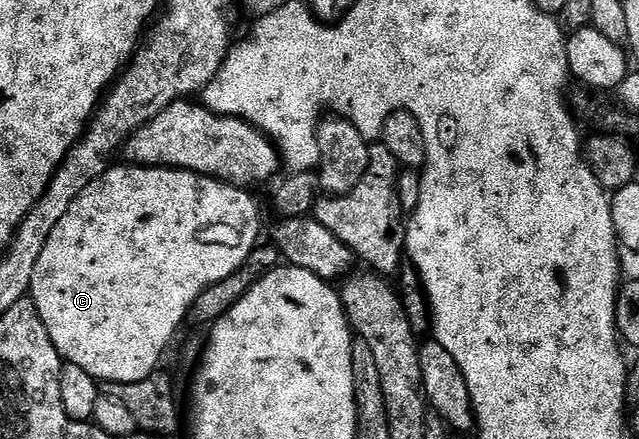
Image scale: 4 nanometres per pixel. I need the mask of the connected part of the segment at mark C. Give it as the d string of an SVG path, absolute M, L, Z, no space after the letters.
M109 166L98 181L90 181L82 193L66 209L66 217L54 225L54 233L50 233L50 241L42 249L42 257L38 257L38 265L34 265L32 290L30 298L38 309L38 317L42 317L42 325L46 325L46 333L50 333L50 341L58 349L64 363L78 365L78 369L86 369L90 377L104 383L133 383L150 377L157 370L160 358L168 347L168 342L176 335L176 330L189 318L194 301L210 285L230 277L250 257L250 253L261 242L260 211L251 199L249 192L242 187L232 187L221 179L211 179L193 171L179 171L173 167L124 167Z

